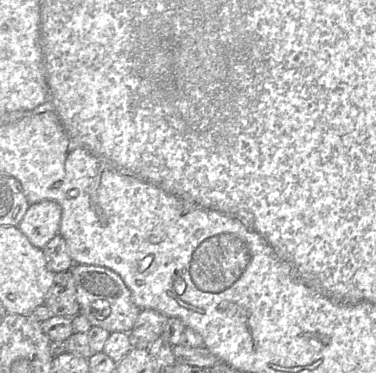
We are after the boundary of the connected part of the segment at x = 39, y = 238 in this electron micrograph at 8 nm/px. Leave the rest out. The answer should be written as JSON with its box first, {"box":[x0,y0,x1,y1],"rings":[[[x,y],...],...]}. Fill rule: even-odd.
{"box":[18,200,62,250],"rings":[[[43,200],[29,206],[18,228],[33,246],[43,250],[59,233],[61,215],[62,210],[57,202]]]}

